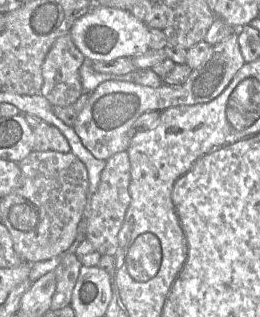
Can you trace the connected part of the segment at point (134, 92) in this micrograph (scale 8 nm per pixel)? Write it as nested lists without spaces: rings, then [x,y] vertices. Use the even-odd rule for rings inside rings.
[[[235,31],[231,36],[213,46],[211,58],[200,68],[192,70],[188,80],[182,85],[162,83],[159,87],[153,88],[133,81],[102,82],[90,93],[89,100],[80,112],[73,129],[96,159],[107,161],[114,154],[127,151],[132,139],[130,128],[143,113],[161,112],[175,106],[208,103],[226,89],[244,64],[238,35]]]

